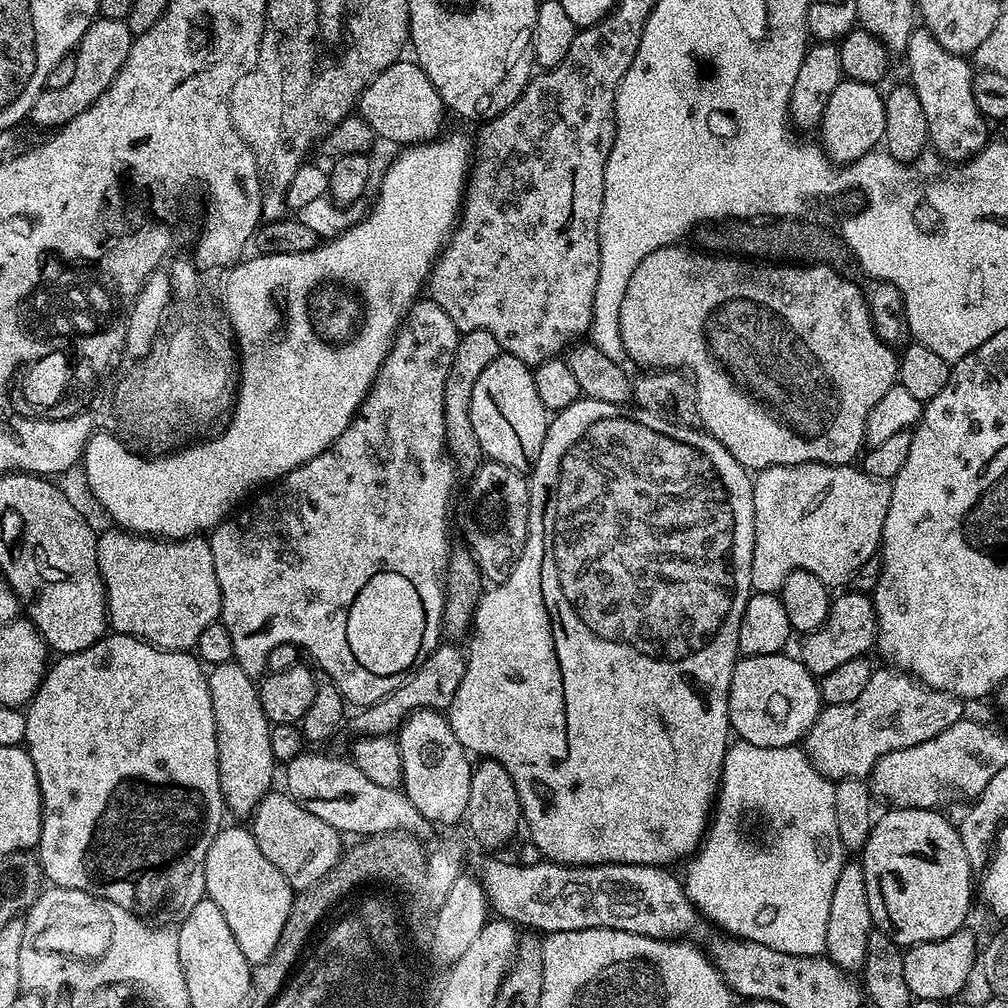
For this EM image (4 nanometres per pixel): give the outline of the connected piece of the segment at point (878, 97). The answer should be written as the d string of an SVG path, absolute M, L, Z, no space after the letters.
M843 79L826 102L824 117L818 125L819 143L825 156L837 166L853 164L867 152L873 151L883 141L886 130L885 93L875 84Z

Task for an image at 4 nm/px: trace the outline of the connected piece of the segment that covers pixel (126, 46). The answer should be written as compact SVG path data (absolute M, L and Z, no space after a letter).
M103 18L93 20L74 53L76 58L74 70L56 88L47 87L41 92L30 113L31 123L41 130L59 130L74 118L78 118L82 110L91 106L112 85L118 70L122 70L130 54L133 39L131 30L123 20Z

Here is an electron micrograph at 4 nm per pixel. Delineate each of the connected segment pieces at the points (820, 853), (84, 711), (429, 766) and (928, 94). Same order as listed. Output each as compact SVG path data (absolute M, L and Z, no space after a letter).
M743 742L729 743L724 765L720 768L720 787L716 789L708 830L704 833L698 851L687 861L688 869L682 875L684 893L692 899L692 907L697 913L704 915L705 912L720 927L717 929L741 940L762 942L762 946L770 946L774 950L795 956L821 955L826 946L826 922L830 919L830 897L834 895L834 882L846 863L846 849L838 838L838 822L834 819L835 789L835 783L827 780L812 765L803 747L767 748Z
M119 634L105 635L94 646L90 646L81 652L70 652L59 657L60 660L56 665L54 663L44 673L44 679L41 681L36 695L32 697L24 712L24 721L26 722L26 734L24 735L23 747L28 749L30 758L34 762L34 770L38 774L38 786L40 787L40 797L44 803L44 821L42 822L42 834L38 845L38 864L44 867L44 876L48 879L49 885L57 888L69 888L70 890L82 890L89 892L91 896L101 896L104 900L114 902L122 906L128 912L137 914L148 914L159 906L160 900L172 900L172 908L177 912L177 917L184 917L192 909L192 905L199 900L205 899L204 890L204 867L206 866L206 854L210 850L210 842L220 832L222 825L225 823L226 809L224 807L224 795L220 785L220 771L218 770L218 742L216 741L216 723L214 722L214 706L210 698L208 689L208 672L205 665L191 651L186 652L167 652L161 648L156 648L152 644L147 644L145 640L138 640L135 636L122 636Z
M419 708L404 720L398 729L398 743L402 758L402 790L418 806L418 810L427 818L429 824L456 824L466 817L466 806L470 802L470 778L474 767L469 753L465 752L462 742L454 738L454 730L450 730L450 722L443 711L430 708Z
M918 26L910 34L906 59L907 79L914 94L918 94L922 101L931 147L938 155L953 162L963 162L978 155L990 143L990 124L974 102L973 65L965 57L946 50L936 35L923 26Z

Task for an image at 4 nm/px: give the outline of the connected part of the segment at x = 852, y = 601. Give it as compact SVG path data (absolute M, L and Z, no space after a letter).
M844 590L841 596L837 595L832 602L826 622L818 630L807 633L800 644L798 658L802 661L813 676L819 678L830 674L850 658L868 656L876 646L876 611L872 605L871 595L853 590Z

